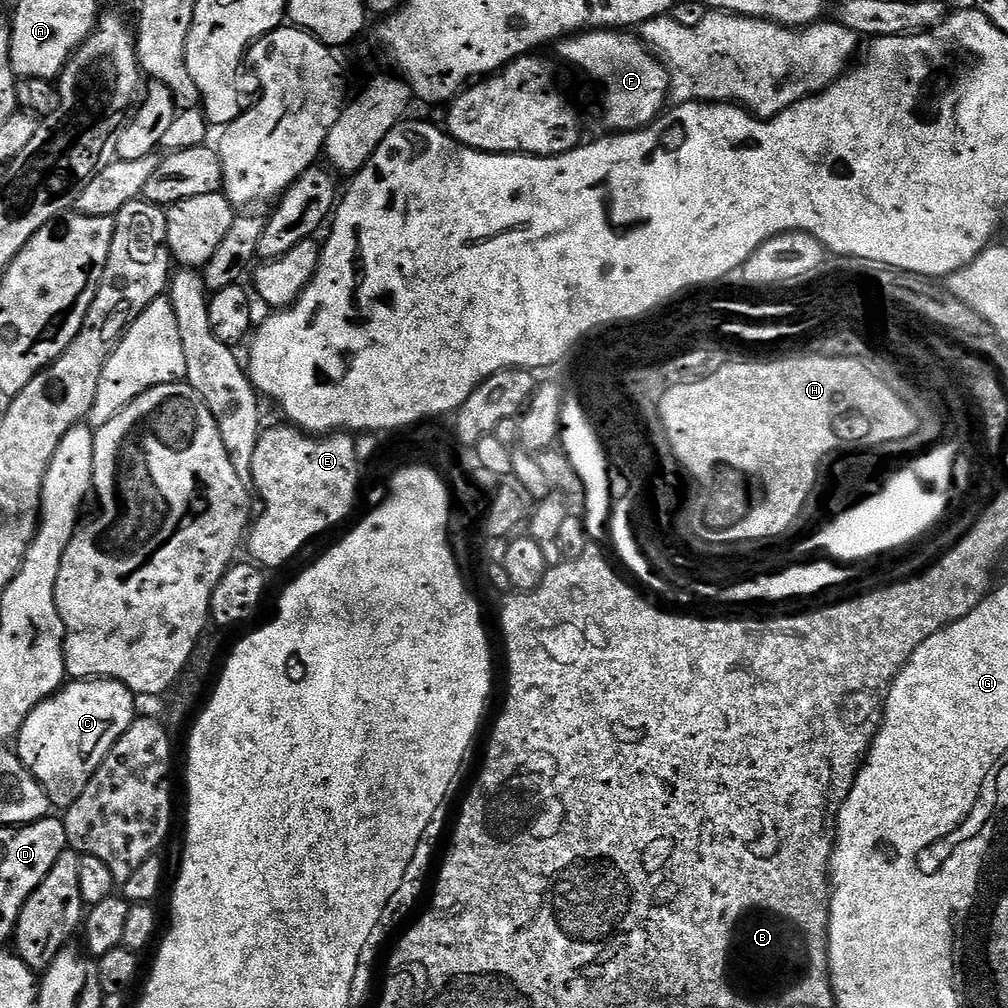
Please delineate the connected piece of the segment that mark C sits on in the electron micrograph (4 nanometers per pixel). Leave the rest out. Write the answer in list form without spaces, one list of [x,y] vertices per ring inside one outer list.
[[[72,680],[29,714],[14,741],[14,751],[40,783],[53,809],[74,806],[94,770],[136,719],[136,703],[134,693],[117,680]]]

